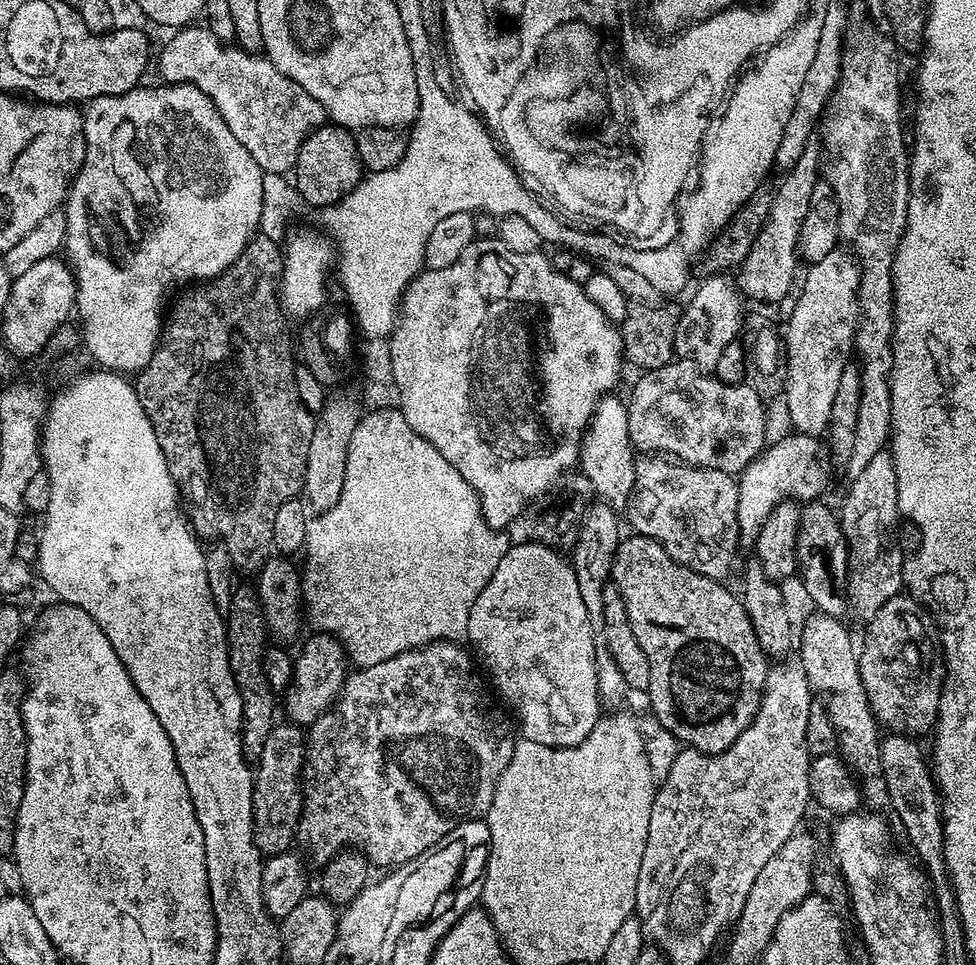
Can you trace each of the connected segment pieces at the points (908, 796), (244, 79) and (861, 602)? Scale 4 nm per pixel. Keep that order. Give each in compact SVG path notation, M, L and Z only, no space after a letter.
M888 734L881 739L880 757L882 758L883 776L886 778L889 805L895 810L904 832L913 848L917 861L924 869L932 889L932 898L937 907L953 903L955 896L952 890L952 883L948 877L948 868L945 866L944 852L944 824L942 817L942 806L938 801L938 789L924 751L920 750L915 739L905 735Z
M185 26L179 30L173 31L172 36L168 40L168 45L160 52L160 76L161 81L164 84L192 84L198 90L202 90L202 94L206 94L214 102L214 106L218 110L218 114L222 114L223 121L226 122L226 126L233 131L234 138L241 142L242 146L249 151L250 156L257 162L260 169L264 172L278 173L285 175L289 173L296 164L298 150L301 149L302 142L314 129L321 126L321 124L327 121L327 116L325 114L324 107L316 98L310 96L306 93L306 90L299 86L298 82L294 82L292 78L287 78L286 74L282 74L276 66L274 66L268 58L259 53L250 53L242 51L237 45L227 44L220 41L218 38L214 38L214 34L207 28L207 26Z
M891 451L874 454L874 459L851 479L852 485L838 507L840 528L848 543L847 603L851 615L867 622L890 598L901 595L904 588L905 553L900 553L896 531L902 525L898 506L898 480L894 474Z

